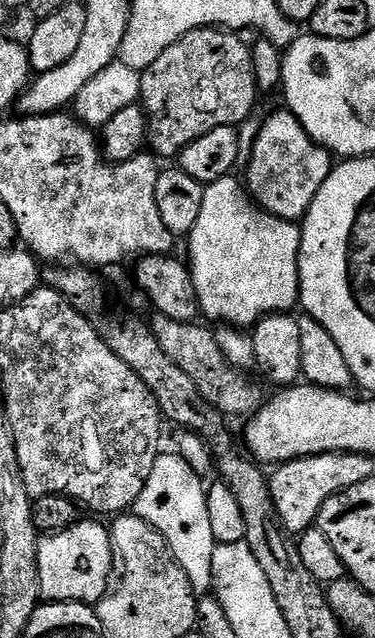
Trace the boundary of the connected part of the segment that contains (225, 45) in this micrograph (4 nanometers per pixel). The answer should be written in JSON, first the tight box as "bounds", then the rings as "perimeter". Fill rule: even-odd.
{"bounds":[140,27,260,157],"perimeter":[[[221,27],[197,28],[184,38],[172,42],[142,73],[142,94],[140,103],[146,111],[146,135],[153,155],[181,157],[182,152],[196,138],[216,130],[220,126],[241,126],[245,120],[255,115],[254,103],[260,99],[256,86],[256,74],[252,74],[251,45],[241,40],[234,30],[223,30]]]}

